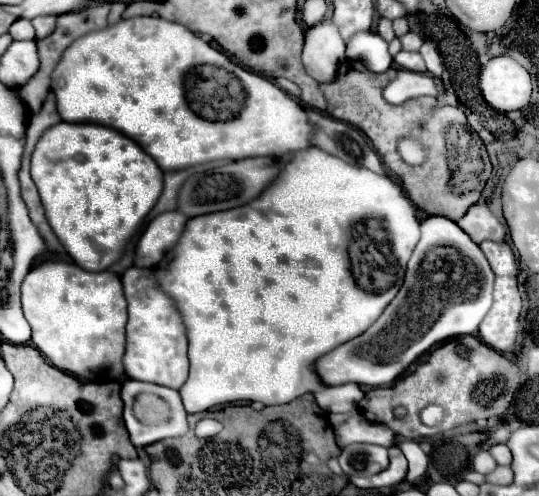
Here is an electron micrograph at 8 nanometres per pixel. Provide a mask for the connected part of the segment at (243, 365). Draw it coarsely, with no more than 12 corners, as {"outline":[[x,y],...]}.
{"outline":[[312,146],[156,266],[188,330],[188,414],[322,392],[316,360],[400,288],[418,206]]}

